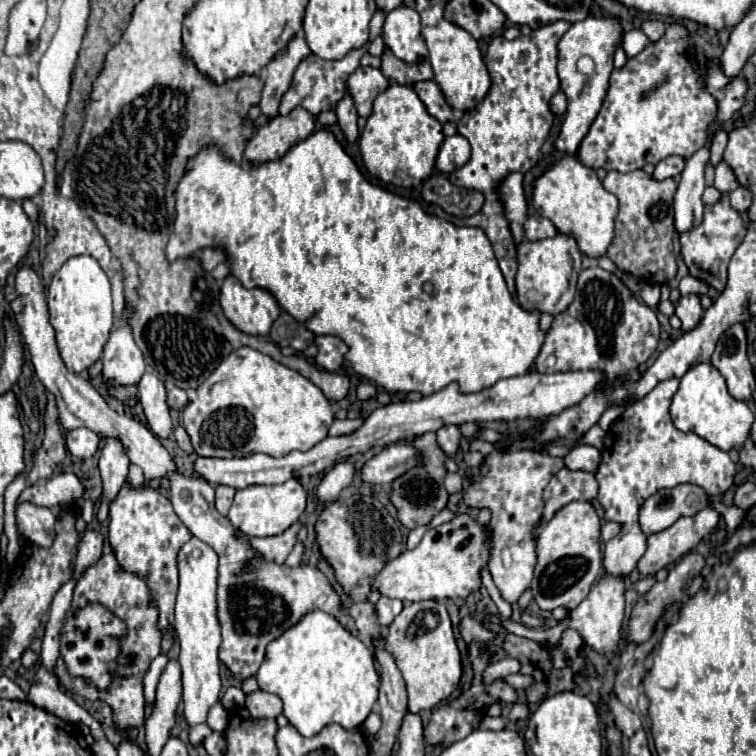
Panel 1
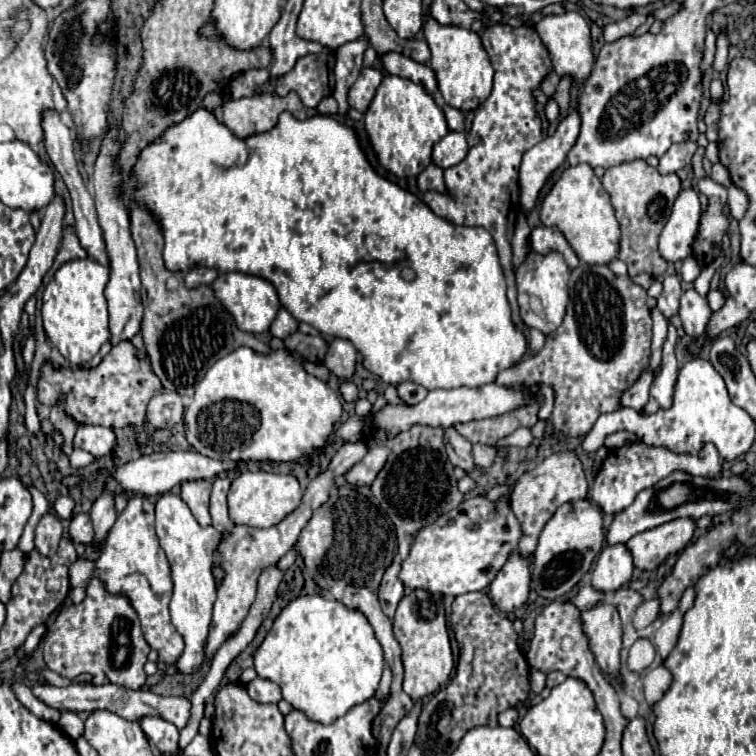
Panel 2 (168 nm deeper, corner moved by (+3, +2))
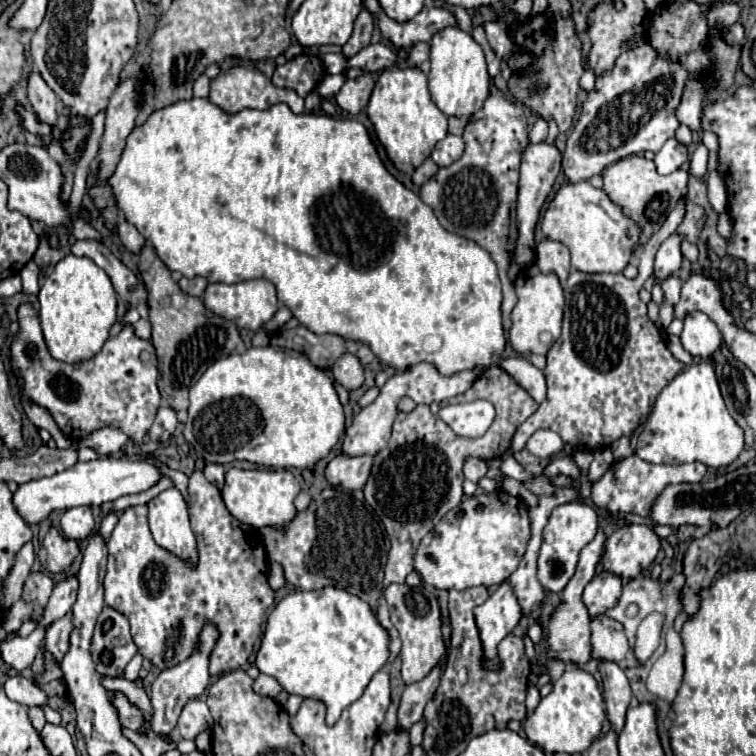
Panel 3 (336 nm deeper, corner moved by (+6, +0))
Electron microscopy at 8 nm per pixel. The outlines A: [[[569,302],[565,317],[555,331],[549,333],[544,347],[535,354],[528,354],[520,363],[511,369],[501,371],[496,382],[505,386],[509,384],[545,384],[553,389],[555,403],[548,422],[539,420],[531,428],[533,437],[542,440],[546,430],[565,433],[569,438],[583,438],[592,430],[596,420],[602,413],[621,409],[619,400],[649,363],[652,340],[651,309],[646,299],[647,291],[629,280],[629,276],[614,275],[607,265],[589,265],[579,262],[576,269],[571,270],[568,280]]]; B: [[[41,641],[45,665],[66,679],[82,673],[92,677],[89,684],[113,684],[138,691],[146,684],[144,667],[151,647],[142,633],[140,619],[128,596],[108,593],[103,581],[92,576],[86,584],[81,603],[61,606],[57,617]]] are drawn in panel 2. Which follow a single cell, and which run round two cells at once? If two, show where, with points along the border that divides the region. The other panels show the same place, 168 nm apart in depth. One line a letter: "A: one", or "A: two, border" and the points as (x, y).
A: one
B: one

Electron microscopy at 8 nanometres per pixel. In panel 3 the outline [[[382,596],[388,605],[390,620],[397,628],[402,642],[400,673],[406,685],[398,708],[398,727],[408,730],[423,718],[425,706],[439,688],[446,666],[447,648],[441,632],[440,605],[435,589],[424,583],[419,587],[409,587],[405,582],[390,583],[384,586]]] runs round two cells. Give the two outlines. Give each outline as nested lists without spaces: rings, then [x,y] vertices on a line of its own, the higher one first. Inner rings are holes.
[[[405,582],[390,583],[384,586],[382,596],[388,605],[390,620],[397,628],[402,642],[400,650],[402,681],[405,684],[421,681],[447,656],[441,632],[440,605],[435,589],[424,583],[419,587],[409,587]]]
[[[446,658],[430,670],[421,681],[405,685],[398,708],[398,727],[404,730],[411,729],[414,723],[423,718],[427,702],[433,699],[436,689],[439,688],[444,666],[446,666]]]

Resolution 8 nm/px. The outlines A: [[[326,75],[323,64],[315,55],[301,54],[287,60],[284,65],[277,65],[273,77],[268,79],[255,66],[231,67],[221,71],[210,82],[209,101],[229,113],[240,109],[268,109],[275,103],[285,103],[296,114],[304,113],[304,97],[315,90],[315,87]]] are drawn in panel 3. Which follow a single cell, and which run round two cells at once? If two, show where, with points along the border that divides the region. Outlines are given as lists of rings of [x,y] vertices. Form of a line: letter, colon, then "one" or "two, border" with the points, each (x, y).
A: two, border (271, 79), (277, 86), (291, 88), (303, 98)

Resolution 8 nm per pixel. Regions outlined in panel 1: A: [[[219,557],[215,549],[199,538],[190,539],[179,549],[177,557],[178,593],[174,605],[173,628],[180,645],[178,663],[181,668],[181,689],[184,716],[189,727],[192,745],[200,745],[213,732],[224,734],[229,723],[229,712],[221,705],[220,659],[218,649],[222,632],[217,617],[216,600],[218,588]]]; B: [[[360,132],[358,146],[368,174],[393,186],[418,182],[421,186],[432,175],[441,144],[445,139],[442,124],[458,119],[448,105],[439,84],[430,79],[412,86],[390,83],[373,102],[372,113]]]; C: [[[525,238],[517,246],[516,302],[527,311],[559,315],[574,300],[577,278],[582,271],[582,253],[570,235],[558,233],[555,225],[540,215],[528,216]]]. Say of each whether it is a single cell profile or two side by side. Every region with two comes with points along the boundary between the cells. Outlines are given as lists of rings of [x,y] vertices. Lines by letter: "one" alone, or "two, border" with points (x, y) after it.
A: two, border (219, 699), (208, 710), (205, 719), (207, 725), (214, 731)
B: two, border (412, 85), (412, 89), (426, 109), (441, 124)
C: two, border (558, 233), (550, 237), (544, 237), (541, 240), (526, 240)

